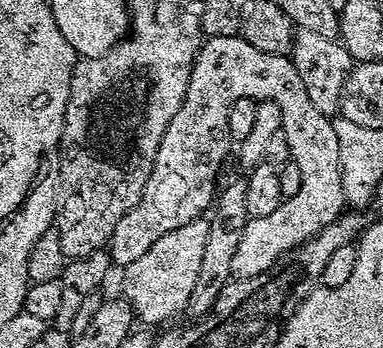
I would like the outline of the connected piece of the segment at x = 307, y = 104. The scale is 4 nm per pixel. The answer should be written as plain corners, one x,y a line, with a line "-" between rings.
240,35
236,37
210,37
202,40
201,50
195,55
193,66
191,67
191,79
187,83
187,95
183,99
179,111
175,111
175,119
171,119
167,131
163,131
163,143
159,143
159,151
155,155
155,163
151,167
151,175
147,179
147,187
143,187
143,195
139,199
139,203
135,203
135,207
131,207
131,211
127,211
123,215
123,219
119,219
119,223
115,223
115,231
111,235
111,239
107,246
109,260
114,266
118,265
118,267
124,267
131,263
135,263
135,259
140,259
158,239
163,239
163,235
167,235
167,231
175,231
187,223
198,220
198,218
212,206
215,200
215,194
219,189
219,184
217,185
217,172
220,171
221,164
224,163
225,156
229,153
229,145
231,146
229,128
227,127
227,111
231,107
231,103
235,103
235,99
247,99
248,97
255,102
274,101
276,105
287,107
287,133
291,138
289,142
289,156
292,160
297,162
301,186
296,195
291,195
290,197
286,197
284,201
281,201
279,207
275,207
275,212
273,212
272,215
263,215
263,219
250,217
247,227
243,227
243,235
239,242
239,248
235,251
235,255
231,262
232,280
255,279
255,275
263,275
263,271
270,269
283,254
287,251
291,251
295,246
301,245
309,237
316,237
319,231
323,231
323,227
327,227
327,223
331,223
335,218
340,217
342,213
346,212
347,205
345,204
347,204
347,198
343,191
343,167
339,159
339,139
335,135
335,127
333,126
332,120
328,117
324,117
311,103
311,98
307,96
307,90
303,87
303,79
299,79
299,71
295,71
292,60
290,60
288,56
280,57
279,55
271,55
267,51
259,51
259,47
251,47
251,43
247,43
244,37

